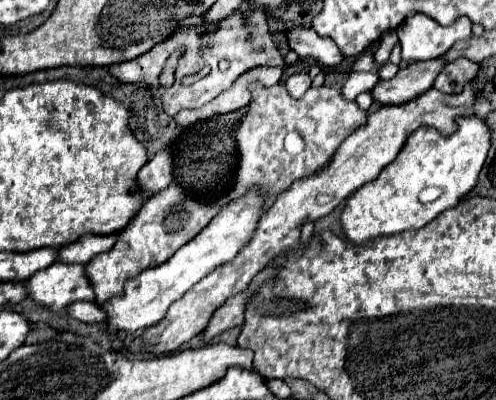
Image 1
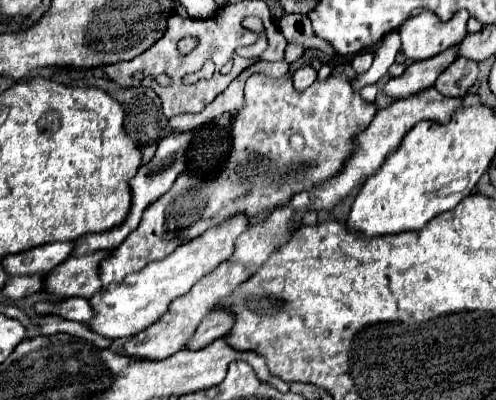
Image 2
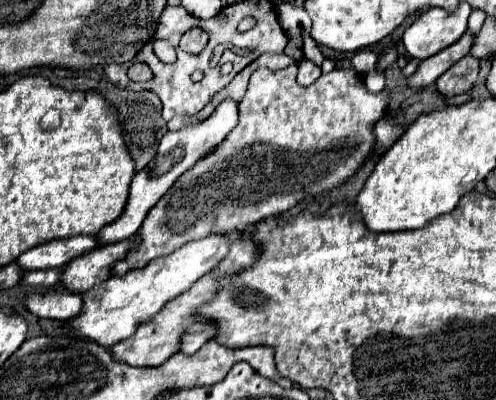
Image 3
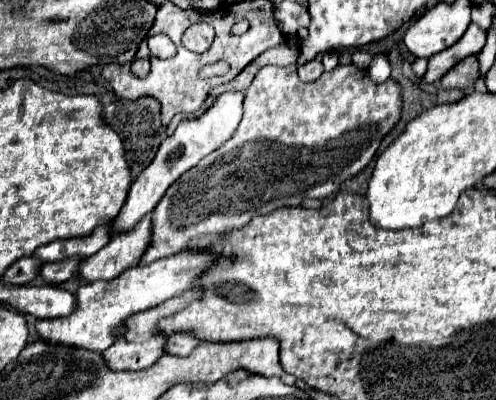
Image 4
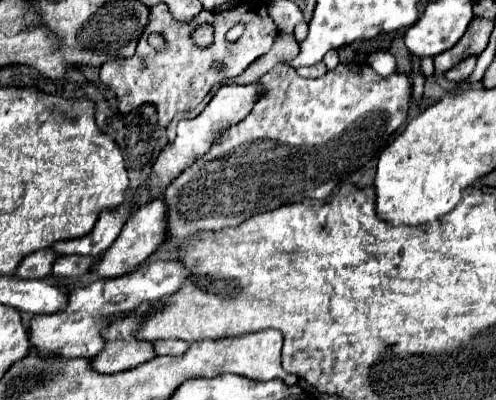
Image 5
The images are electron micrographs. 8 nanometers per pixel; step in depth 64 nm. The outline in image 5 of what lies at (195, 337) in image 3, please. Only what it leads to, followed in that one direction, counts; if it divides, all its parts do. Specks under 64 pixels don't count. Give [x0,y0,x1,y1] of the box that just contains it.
[154,340,188,356]

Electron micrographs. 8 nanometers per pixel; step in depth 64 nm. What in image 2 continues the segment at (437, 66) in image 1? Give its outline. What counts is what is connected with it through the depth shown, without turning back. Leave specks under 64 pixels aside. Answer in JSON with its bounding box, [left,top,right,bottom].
[384,48,456,98]

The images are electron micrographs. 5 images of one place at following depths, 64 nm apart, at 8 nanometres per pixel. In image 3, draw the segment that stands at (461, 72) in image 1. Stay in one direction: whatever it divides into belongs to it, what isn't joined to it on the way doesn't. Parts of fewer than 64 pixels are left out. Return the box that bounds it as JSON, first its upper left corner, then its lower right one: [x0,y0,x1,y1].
[436,56,480,96]

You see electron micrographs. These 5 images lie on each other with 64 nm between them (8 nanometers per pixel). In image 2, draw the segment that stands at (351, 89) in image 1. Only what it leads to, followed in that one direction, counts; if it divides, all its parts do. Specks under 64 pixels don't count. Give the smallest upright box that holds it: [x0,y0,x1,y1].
[354,32,400,90]

